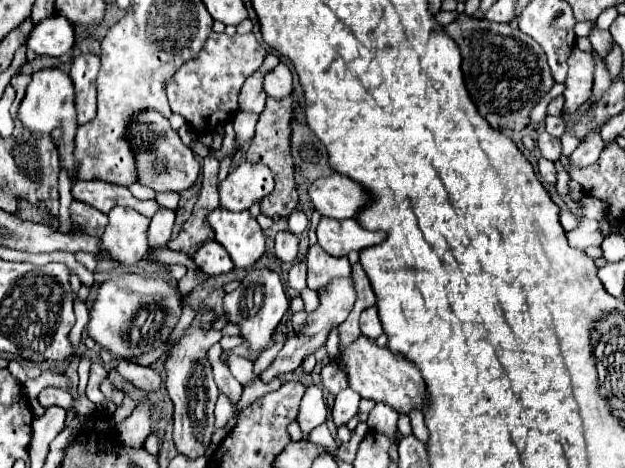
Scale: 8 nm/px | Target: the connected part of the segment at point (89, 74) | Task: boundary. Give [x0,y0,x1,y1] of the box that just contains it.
[71,54,99,124]

